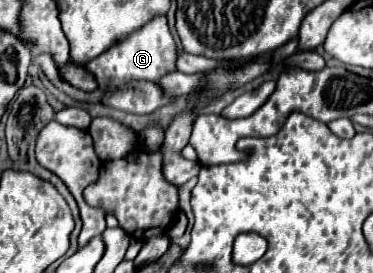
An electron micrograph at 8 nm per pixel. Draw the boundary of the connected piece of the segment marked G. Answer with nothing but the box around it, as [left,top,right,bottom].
[84,19,176,91]

